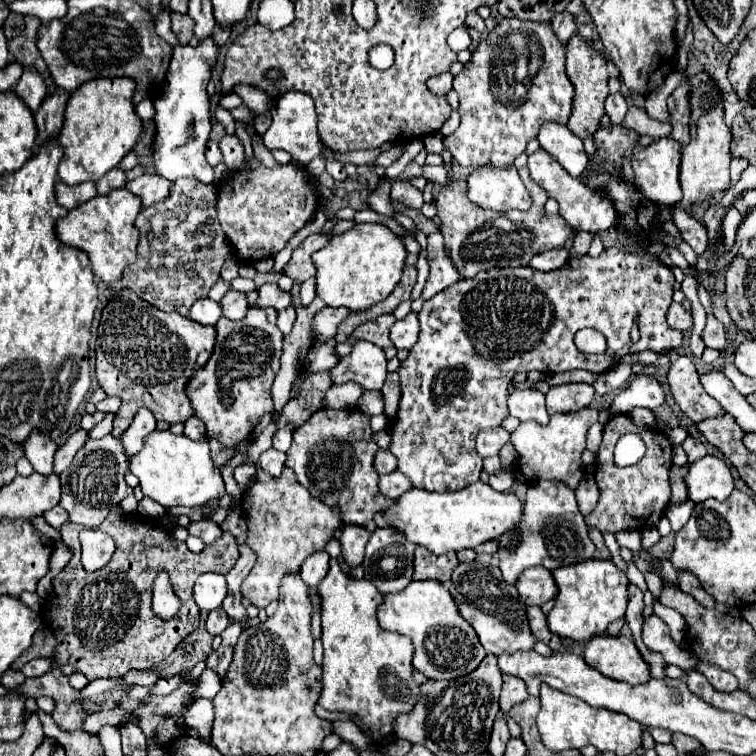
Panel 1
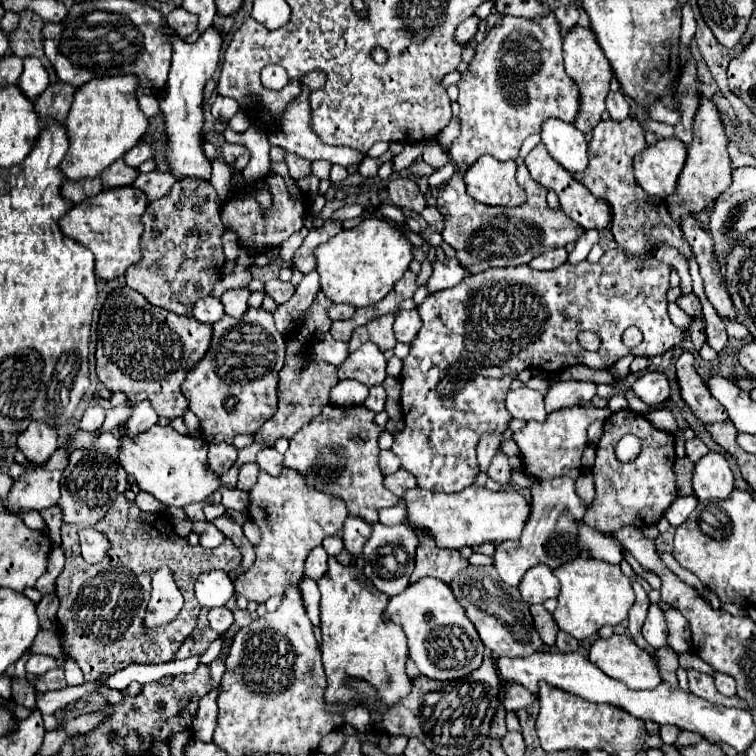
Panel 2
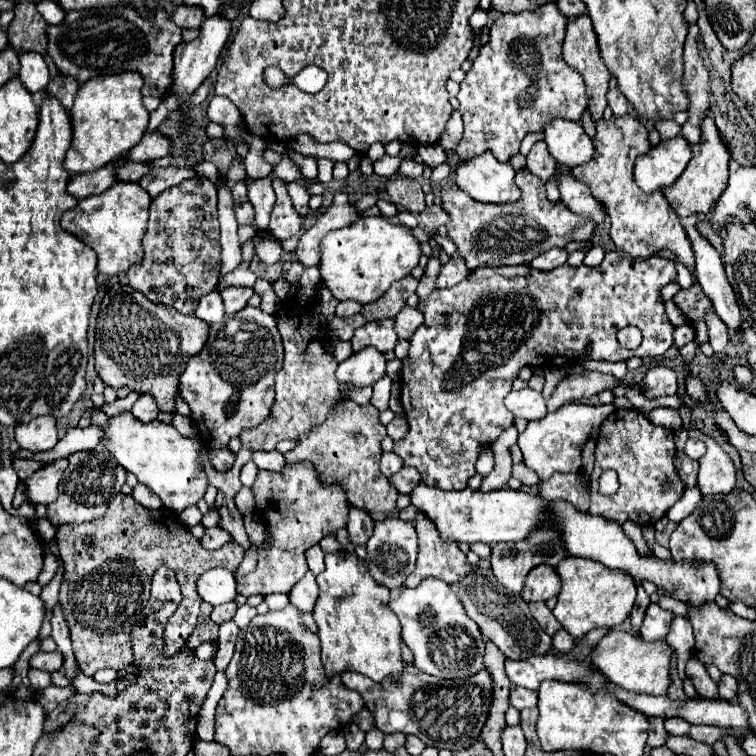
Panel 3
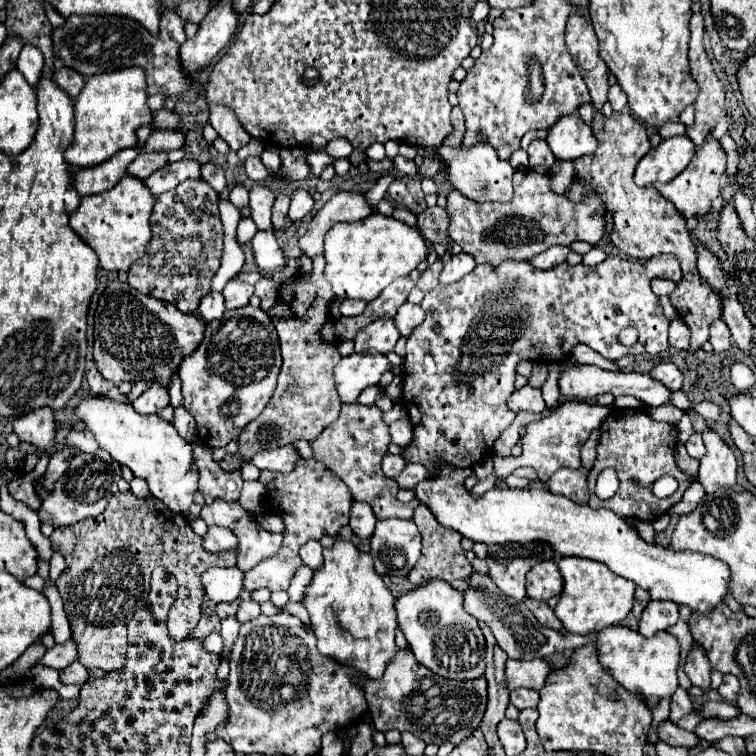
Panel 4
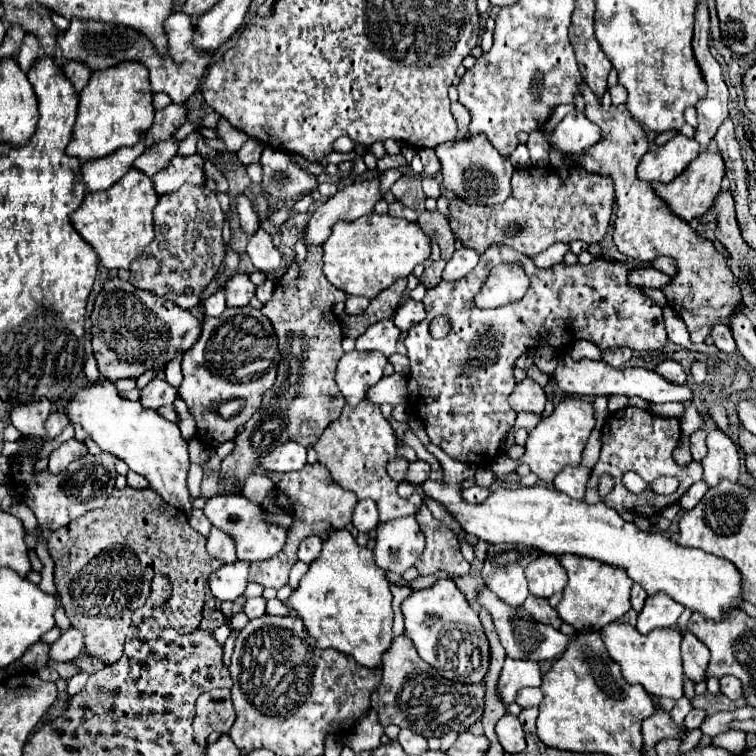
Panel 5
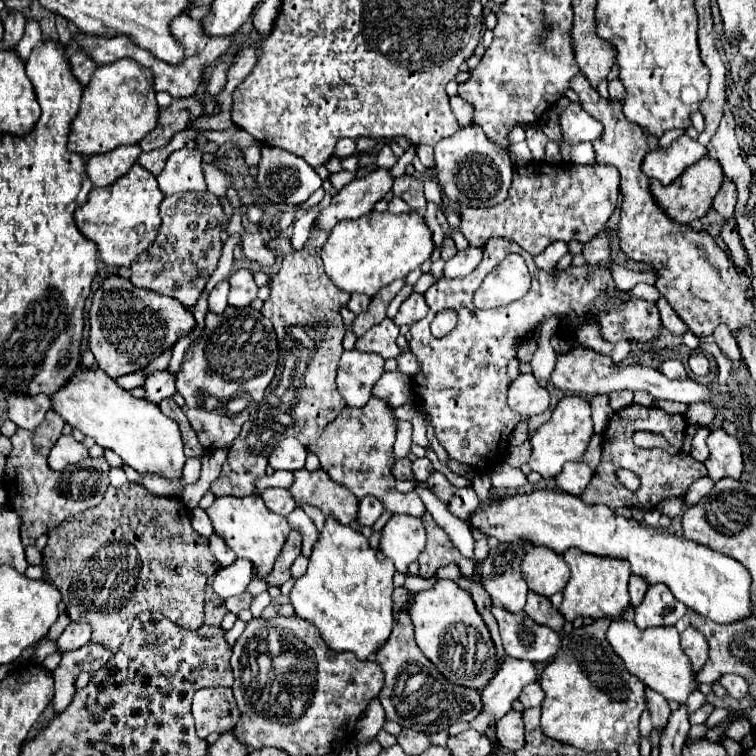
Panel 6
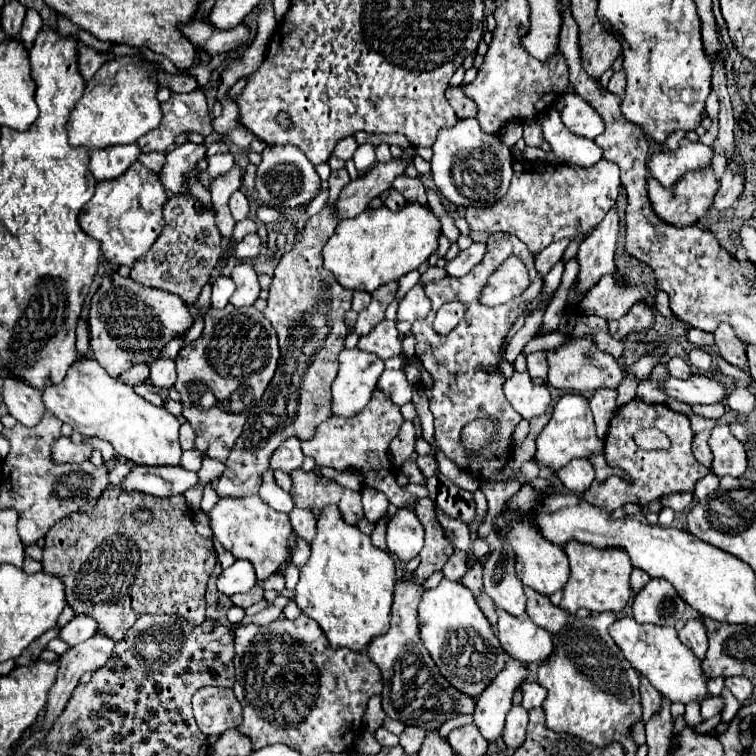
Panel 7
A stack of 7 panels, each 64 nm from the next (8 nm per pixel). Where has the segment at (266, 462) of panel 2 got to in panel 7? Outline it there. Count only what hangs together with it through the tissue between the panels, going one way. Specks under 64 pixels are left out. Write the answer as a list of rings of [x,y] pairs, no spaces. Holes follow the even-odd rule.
[[[290,436],[270,456],[270,468],[282,470],[282,472],[292,472],[292,470],[300,468],[302,460],[304,460],[304,454],[300,450],[300,440],[296,436]]]

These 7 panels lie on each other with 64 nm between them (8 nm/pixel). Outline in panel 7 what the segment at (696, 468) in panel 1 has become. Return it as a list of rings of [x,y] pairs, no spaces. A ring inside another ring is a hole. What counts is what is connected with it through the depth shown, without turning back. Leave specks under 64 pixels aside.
[[[716,426],[712,430],[712,436],[708,440],[712,452],[714,452],[714,460],[712,460],[712,472],[716,476],[742,476],[748,464],[748,456],[744,450],[744,444],[734,438],[734,434],[730,432],[730,426]]]

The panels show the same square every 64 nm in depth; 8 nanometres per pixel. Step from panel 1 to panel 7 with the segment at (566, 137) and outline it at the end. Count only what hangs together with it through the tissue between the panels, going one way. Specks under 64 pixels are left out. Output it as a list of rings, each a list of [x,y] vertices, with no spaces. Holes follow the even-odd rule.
[[[566,92],[564,102],[566,106],[562,110],[562,122],[572,132],[576,132],[578,136],[588,136],[588,138],[596,138],[598,134],[604,132],[606,124],[602,116],[576,92]]]

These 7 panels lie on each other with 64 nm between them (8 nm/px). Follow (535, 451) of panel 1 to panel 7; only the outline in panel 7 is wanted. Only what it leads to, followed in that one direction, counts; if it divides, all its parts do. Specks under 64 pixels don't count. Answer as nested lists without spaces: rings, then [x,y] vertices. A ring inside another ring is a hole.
[[[564,394],[552,410],[552,420],[544,426],[544,430],[536,438],[536,458],[560,470],[572,458],[586,458],[594,454],[604,454],[604,442],[596,436],[588,400],[580,394]]]

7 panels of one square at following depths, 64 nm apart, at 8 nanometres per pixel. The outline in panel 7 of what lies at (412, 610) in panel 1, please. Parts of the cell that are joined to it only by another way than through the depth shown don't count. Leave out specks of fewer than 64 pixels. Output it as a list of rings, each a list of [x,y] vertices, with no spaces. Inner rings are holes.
[[[444,578],[434,590],[426,590],[418,606],[418,618],[420,634],[432,660],[440,668],[442,676],[462,694],[472,698],[480,696],[480,692],[484,692],[484,688],[488,688],[488,684],[492,684],[506,666],[506,654],[490,628],[488,618],[478,608],[472,590],[460,582]]]

